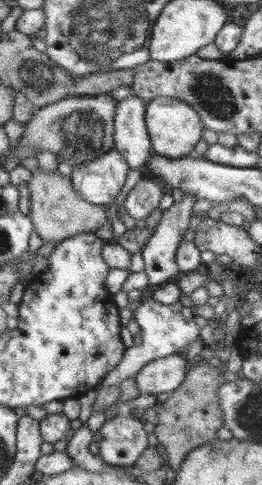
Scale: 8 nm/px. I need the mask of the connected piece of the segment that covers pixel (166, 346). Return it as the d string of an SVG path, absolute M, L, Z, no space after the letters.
M150 296L145 302L137 303L134 320L141 328L142 343L126 348L121 361L118 361L116 367L102 379L102 390L115 387L115 385L120 386L123 380L134 377L146 363L167 355L177 354L180 349L195 343L201 333L201 328L195 324L193 312L183 307L180 302L175 305L161 305Z

